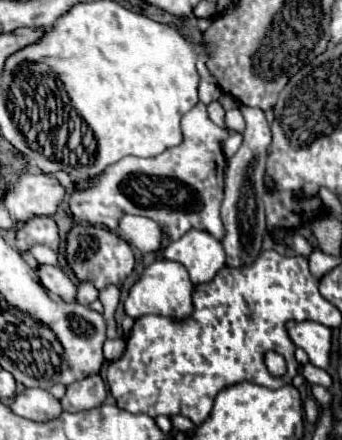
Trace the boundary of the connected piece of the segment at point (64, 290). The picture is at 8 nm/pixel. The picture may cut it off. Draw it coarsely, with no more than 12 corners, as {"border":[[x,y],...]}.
{"border":[[38,264],[36,274],[50,292],[76,302],[76,286],[62,270]]}

